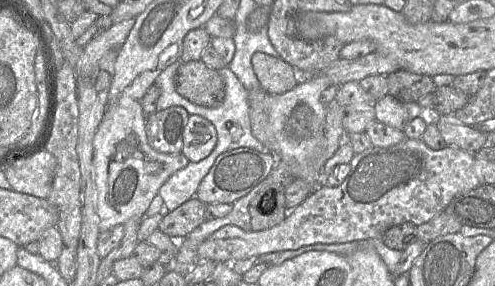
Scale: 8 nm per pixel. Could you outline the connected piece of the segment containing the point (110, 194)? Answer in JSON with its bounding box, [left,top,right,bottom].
[93,98,189,233]

